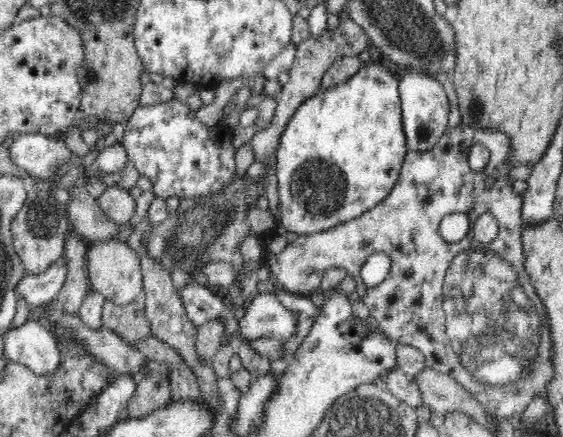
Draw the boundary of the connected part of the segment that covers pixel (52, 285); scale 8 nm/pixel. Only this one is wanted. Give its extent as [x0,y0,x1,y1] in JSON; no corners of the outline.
[16,257,66,308]

